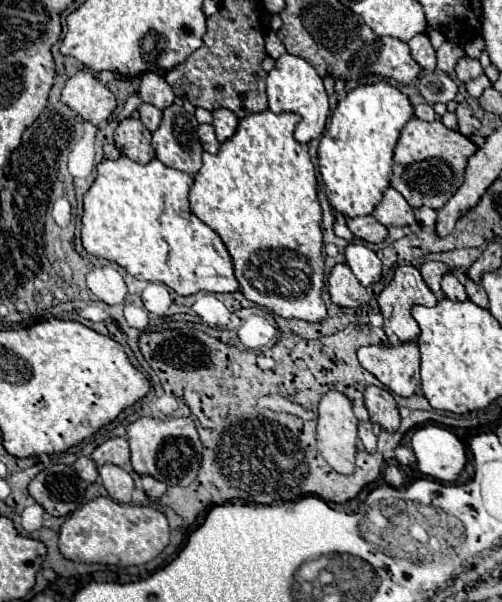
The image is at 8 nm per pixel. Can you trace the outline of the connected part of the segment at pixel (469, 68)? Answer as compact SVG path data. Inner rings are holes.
M471 57L461 59L457 63L457 69L455 71L457 71L457 79L463 81L463 83L467 83L467 81L471 81L471 79L475 79L475 77L479 77L483 73L481 63L477 59L471 59Z

